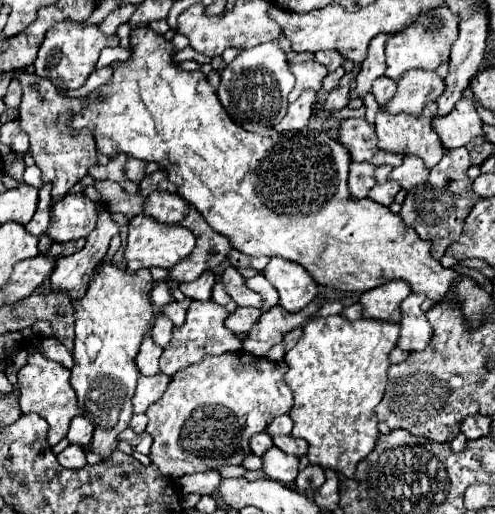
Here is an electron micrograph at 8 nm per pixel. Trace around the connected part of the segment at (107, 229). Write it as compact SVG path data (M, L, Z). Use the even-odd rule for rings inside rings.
M102 209L98 215L96 229L86 237L84 249L74 255L60 257L56 261L56 271L50 277L52 287L66 289L72 299L80 299L86 293L92 271L104 259L108 251L108 243L116 233L118 233L118 225L110 219L110 213Z

